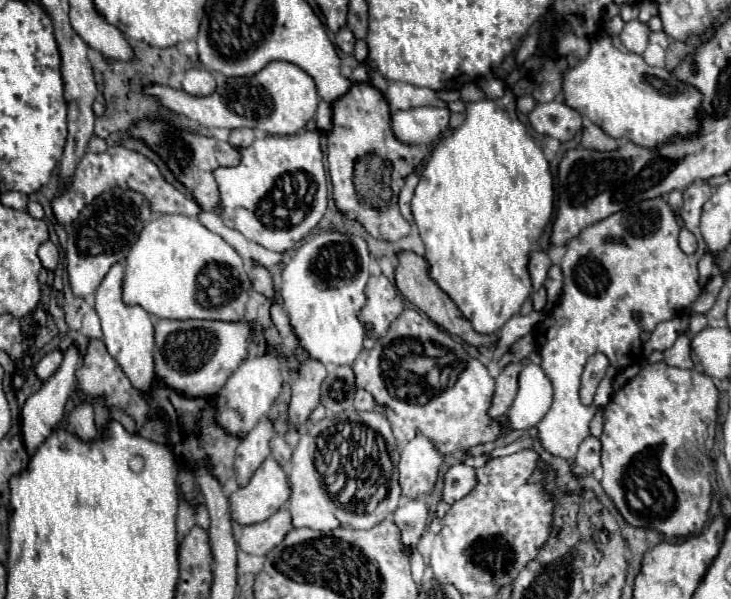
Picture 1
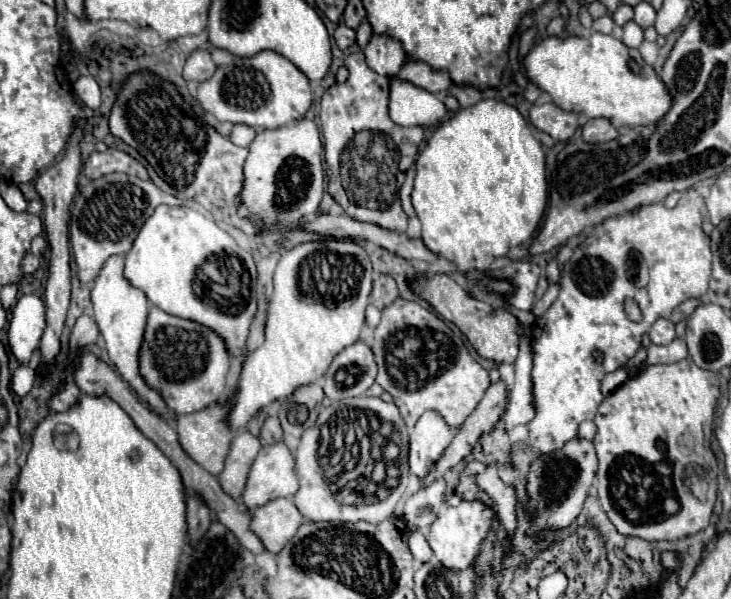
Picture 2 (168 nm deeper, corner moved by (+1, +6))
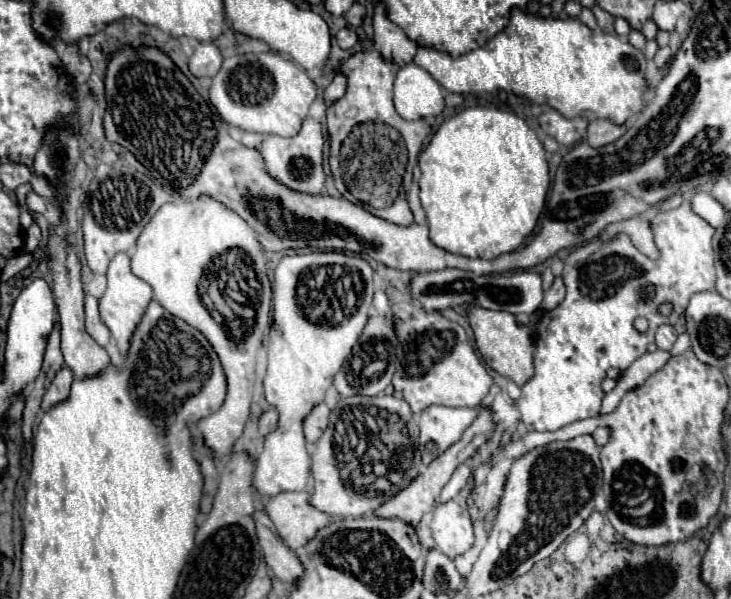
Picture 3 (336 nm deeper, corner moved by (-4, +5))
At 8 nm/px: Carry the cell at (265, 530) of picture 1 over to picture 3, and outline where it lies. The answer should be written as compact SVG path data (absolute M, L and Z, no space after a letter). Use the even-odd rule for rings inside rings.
M309 491L299 493L279 493L269 499L267 515L271 517L273 525L277 527L279 535L291 549L299 549L307 545L311 537L323 527L331 523L331 517L311 503Z

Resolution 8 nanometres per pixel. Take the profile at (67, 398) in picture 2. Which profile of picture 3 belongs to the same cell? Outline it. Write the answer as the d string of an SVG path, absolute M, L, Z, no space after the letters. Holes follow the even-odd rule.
M67 367L59 369L59 373L53 377L53 381L51 381L47 393L43 395L41 411L49 411L53 405L57 405L57 403L61 403L63 399L67 399L67 395L69 395L69 387L71 387L73 379L75 379L75 377L73 377L71 369L67 369Z

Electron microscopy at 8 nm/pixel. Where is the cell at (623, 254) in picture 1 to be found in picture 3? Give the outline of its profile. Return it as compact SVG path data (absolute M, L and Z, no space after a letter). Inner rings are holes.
M683 201L681 207L673 211L659 211L653 217L653 233L655 245L659 249L659 259L651 261L643 253L639 253L627 235L617 235L615 239L603 243L593 255L577 265L567 265L563 279L567 287L567 295L559 307L541 315L537 323L537 349L533 355L535 375L531 381L523 385L523 393L517 401L517 409L521 413L521 421L529 431L557 431L565 425L571 425L579 419L597 417L601 409L601 381L609 367L625 371L635 359L647 353L647 345L653 341L655 329L663 323L675 325L677 319L685 313L691 295L701 291L715 289L715 267L713 267L713 247L711 239L715 229L693 213L691 203ZM669 301L673 303L673 315L663 317L657 307ZM635 317L645 317L649 321L647 333L637 333L633 327Z

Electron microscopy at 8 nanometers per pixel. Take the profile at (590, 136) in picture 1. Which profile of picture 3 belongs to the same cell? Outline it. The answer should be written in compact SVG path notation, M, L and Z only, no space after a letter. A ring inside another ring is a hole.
M595 119L589 123L589 145L599 149L603 145L609 145L611 141L617 141L627 131L625 125L615 125L607 119Z

